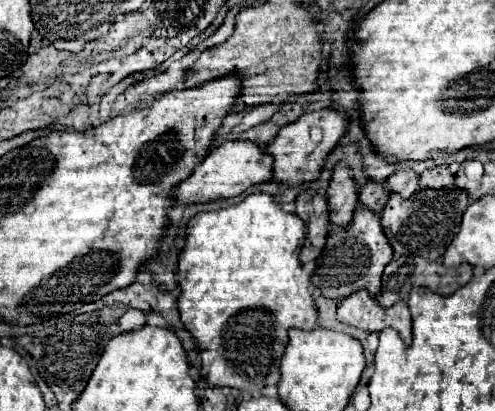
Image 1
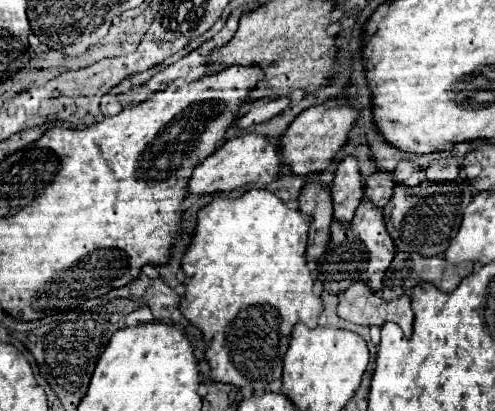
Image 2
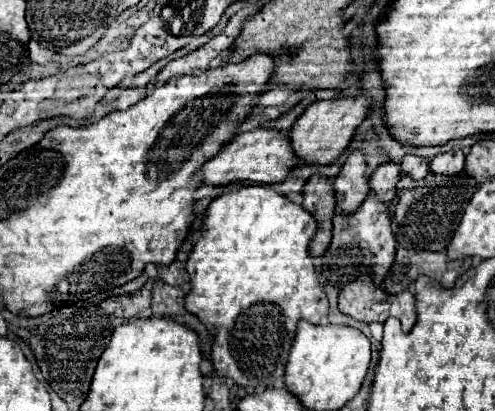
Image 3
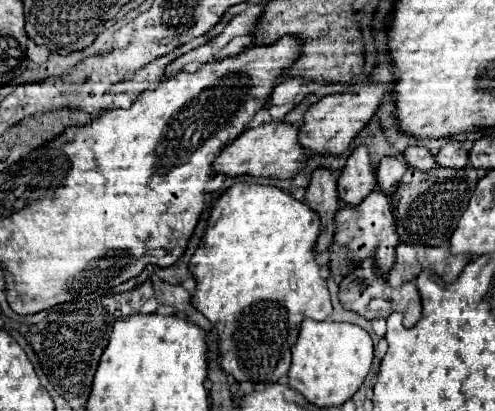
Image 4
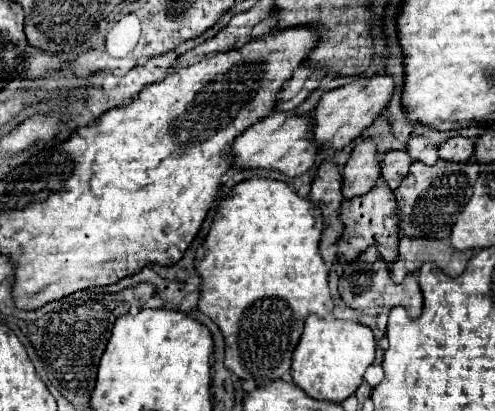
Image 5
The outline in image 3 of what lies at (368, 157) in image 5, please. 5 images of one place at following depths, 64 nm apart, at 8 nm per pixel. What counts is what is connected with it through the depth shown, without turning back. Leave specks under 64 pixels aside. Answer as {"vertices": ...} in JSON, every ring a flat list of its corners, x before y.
{"vertices":[[354,150,346,158,338,176,334,178,334,194,336,194,336,212,352,214,368,196,370,186,366,178,366,162,364,152]]}

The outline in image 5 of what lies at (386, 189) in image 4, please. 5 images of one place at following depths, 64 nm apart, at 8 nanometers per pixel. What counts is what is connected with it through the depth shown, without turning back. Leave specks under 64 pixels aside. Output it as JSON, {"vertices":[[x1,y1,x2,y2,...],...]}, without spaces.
{"vertices":[[400,150,400,152,386,152,382,162,380,162,380,168,382,168,382,178,386,180,386,184,396,190,400,186,400,182,404,180,404,176,408,174,412,166,412,160,408,156,406,150]]}

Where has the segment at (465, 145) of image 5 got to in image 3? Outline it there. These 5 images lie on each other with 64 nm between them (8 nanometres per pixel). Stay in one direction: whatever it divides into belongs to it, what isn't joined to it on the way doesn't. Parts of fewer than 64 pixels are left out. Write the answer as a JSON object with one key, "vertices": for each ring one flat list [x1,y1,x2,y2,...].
{"vertices":[[450,150,446,154,434,156,430,160,430,172,440,176,456,176,464,170,464,154,462,150]]}

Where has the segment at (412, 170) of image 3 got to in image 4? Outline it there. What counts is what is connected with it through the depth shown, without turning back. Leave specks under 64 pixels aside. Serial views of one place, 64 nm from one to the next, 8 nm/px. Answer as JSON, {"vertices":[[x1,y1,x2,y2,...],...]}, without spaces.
{"vertices":[[408,148,406,152,404,152,404,158,406,158,406,162,408,162,408,166,410,168,416,168,416,170,430,170,430,168,434,168,436,166,436,160,434,160,434,156,426,150,426,148]]}

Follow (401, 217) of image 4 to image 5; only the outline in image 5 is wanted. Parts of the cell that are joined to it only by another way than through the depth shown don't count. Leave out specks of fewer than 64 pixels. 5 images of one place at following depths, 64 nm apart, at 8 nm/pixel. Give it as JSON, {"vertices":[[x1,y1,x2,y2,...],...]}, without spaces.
{"vertices":[[438,160,434,166,414,162,410,166,408,176,394,192,398,202,400,232,412,238,436,238,436,240,448,238,452,232,452,226,458,220,458,214,462,212,464,204,468,204,472,196,476,176,478,176,476,162,454,164,454,162]]}

